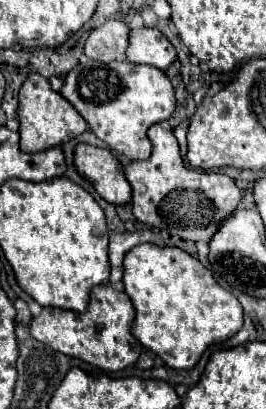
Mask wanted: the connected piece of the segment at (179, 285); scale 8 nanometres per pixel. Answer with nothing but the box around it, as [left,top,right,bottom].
[123,244,243,370]

